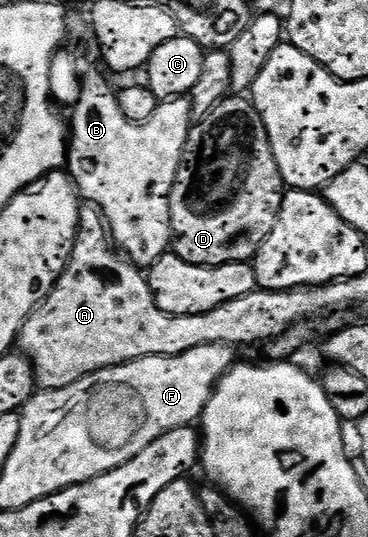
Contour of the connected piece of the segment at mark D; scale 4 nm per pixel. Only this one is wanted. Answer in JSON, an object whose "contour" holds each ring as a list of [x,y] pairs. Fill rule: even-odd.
{"contour":[[[240,94],[229,95],[228,99],[218,106],[214,106],[214,110],[210,110],[210,114],[199,117],[193,123],[188,135],[180,169],[176,175],[176,181],[172,187],[172,197],[170,198],[170,222],[172,223],[171,251],[175,256],[182,258],[186,262],[210,266],[211,268],[222,266],[223,264],[243,264],[251,261],[255,257],[256,251],[262,246],[262,242],[266,242],[270,230],[274,230],[274,222],[278,222],[278,214],[282,210],[285,191],[286,185],[282,174],[278,170],[278,162],[274,162],[274,150],[270,146],[270,138],[266,134],[266,126],[262,122],[258,110],[252,104],[251,99],[245,98]]]}

